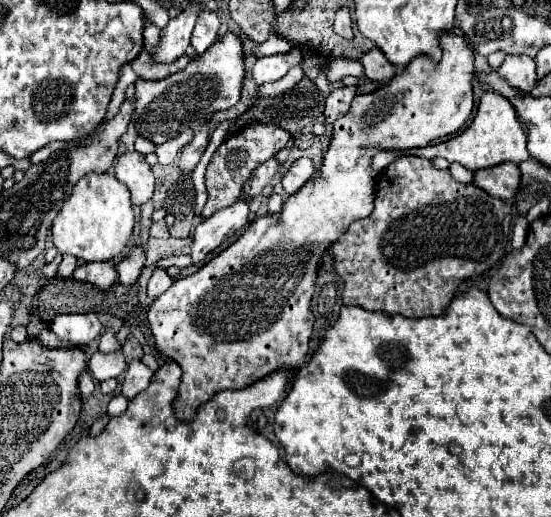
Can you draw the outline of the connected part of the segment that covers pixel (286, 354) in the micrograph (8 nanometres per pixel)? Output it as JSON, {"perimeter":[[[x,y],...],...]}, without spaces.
{"perimeter":[[[455,29],[441,33],[439,47],[443,53],[439,61],[419,55],[385,87],[369,95],[355,97],[351,109],[333,123],[333,137],[323,167],[311,181],[307,181],[307,185],[303,185],[303,189],[299,189],[299,193],[291,195],[283,203],[281,215],[255,219],[233,245],[213,257],[197,273],[177,279],[163,295],[157,297],[157,301],[153,301],[147,311],[147,321],[155,337],[155,345],[163,355],[183,367],[183,379],[175,399],[175,415],[181,417],[181,421],[193,421],[195,411],[219,391],[243,389],[275,369],[297,369],[305,363],[315,323],[315,317],[309,311],[309,301],[315,289],[319,259],[353,221],[371,215],[377,179],[377,173],[371,169],[371,157],[379,149],[425,147],[439,137],[459,131],[473,111],[475,51],[463,33]]]}

